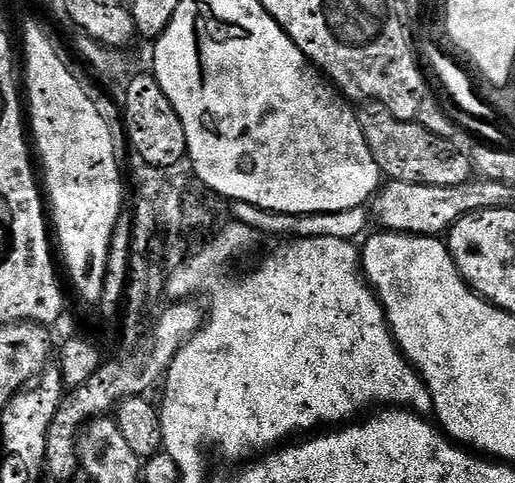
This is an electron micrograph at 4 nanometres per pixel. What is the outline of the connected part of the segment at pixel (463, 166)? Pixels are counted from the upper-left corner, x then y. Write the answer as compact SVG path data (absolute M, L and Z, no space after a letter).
M379 102L360 105L357 113L361 124L361 132L369 144L369 152L373 152L373 160L377 160L380 171L390 181L416 182L419 186L456 186L462 182L472 181L472 159L467 154L463 155L455 147L456 143L454 141L447 141L441 136L434 135L433 132L427 131L425 127L419 125L415 120L406 122L397 116L393 116L393 112L389 112L389 108L385 108Z

